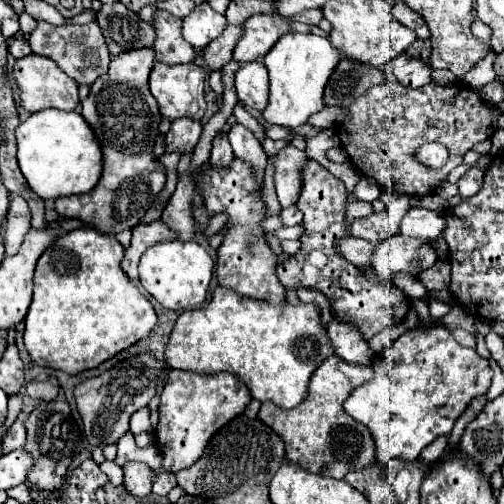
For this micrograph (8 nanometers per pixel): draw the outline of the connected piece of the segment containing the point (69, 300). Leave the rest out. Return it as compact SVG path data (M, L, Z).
M92 228L72 230L44 250L34 272L34 300L24 318L24 346L38 366L80 374L154 328L154 308L122 272L122 256L124 248L114 236Z

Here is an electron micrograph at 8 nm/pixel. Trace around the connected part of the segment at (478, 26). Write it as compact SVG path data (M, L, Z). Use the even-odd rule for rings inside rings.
M474 12L474 20L472 23L472 33L473 35L481 42L486 43L490 46L491 41L491 29L485 25L475 14Z

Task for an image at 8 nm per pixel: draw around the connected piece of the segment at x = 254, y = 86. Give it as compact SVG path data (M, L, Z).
M264 62L244 64L236 72L236 94L238 98L258 110L264 110L268 104L268 70Z

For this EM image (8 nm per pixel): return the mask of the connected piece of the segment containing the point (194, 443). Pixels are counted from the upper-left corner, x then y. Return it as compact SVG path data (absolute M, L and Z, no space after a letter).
M170 370L170 378L162 390L160 400L160 420L156 426L158 450L164 456L164 470L178 472L192 466L204 452L206 442L222 424L244 412L246 404L252 400L250 390L232 372L218 374L196 374L186 370Z

